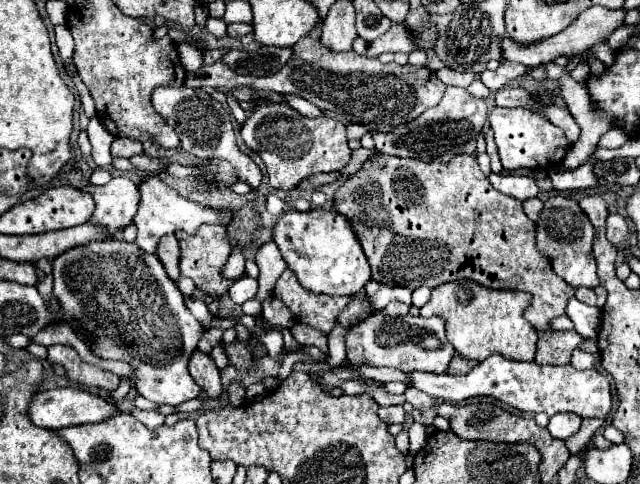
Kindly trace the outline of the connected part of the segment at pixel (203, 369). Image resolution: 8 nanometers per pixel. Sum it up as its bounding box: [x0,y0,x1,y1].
[190,350,222,398]

